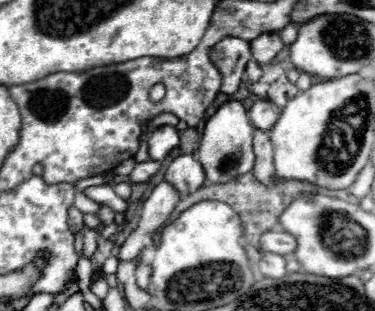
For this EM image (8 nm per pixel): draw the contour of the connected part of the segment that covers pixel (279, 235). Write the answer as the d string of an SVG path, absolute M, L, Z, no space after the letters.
M268 230L260 238L260 248L276 254L292 254L296 248L296 240L284 230Z

